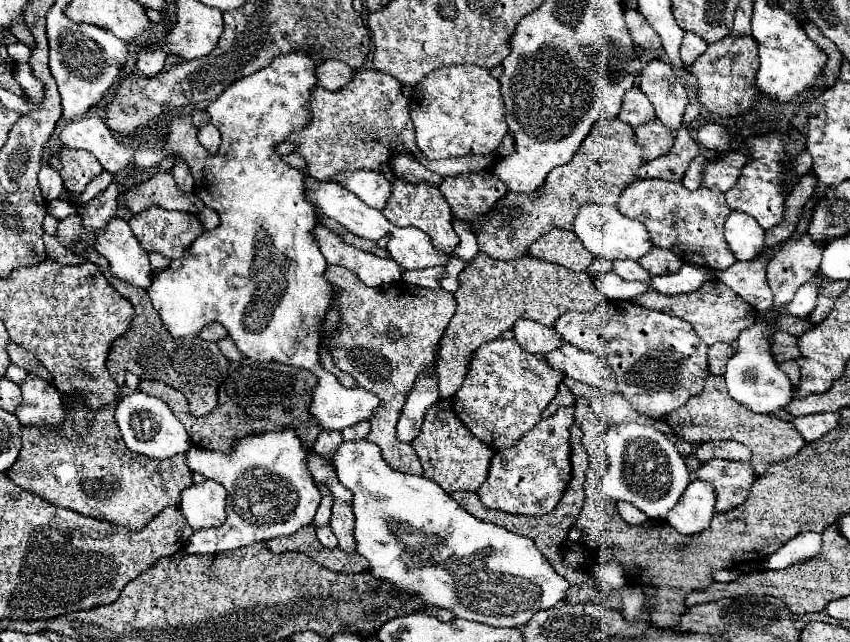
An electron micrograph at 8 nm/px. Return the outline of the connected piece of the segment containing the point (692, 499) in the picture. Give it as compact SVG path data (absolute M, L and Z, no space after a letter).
M690 481L682 499L668 511L666 521L682 535L694 535L704 531L714 515L714 487L706 481Z

